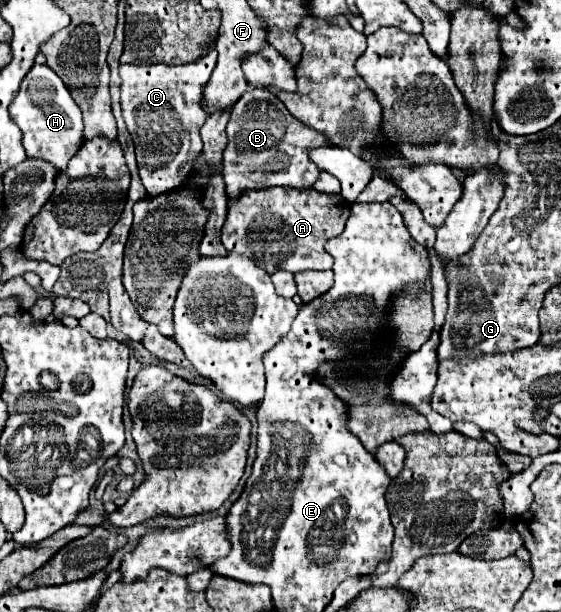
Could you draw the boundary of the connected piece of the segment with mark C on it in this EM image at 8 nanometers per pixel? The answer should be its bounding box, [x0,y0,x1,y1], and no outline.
[120,51,216,197]

